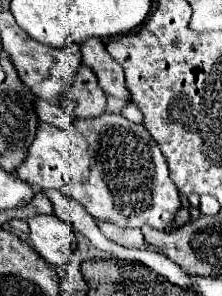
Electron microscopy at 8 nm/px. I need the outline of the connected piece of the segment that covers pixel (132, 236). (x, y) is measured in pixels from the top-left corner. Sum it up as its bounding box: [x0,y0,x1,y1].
[97,220,163,254]

